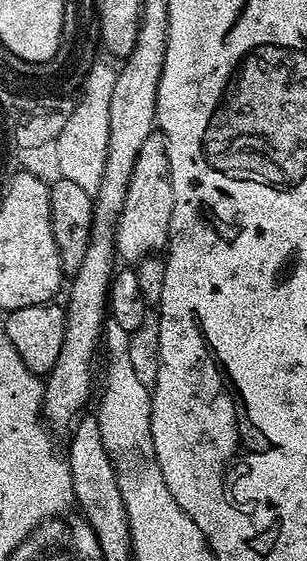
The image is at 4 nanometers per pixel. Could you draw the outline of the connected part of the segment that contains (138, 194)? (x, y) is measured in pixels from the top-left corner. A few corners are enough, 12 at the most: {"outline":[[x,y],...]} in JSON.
{"outline":[[167,140],[137,151],[115,224],[123,263],[166,250],[174,206]]}

